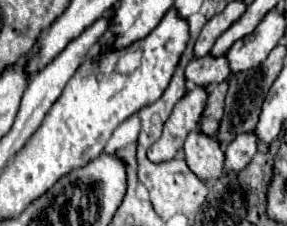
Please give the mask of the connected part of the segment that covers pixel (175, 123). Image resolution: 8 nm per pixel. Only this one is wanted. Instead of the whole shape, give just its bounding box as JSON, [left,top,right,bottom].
[148,88,206,164]

